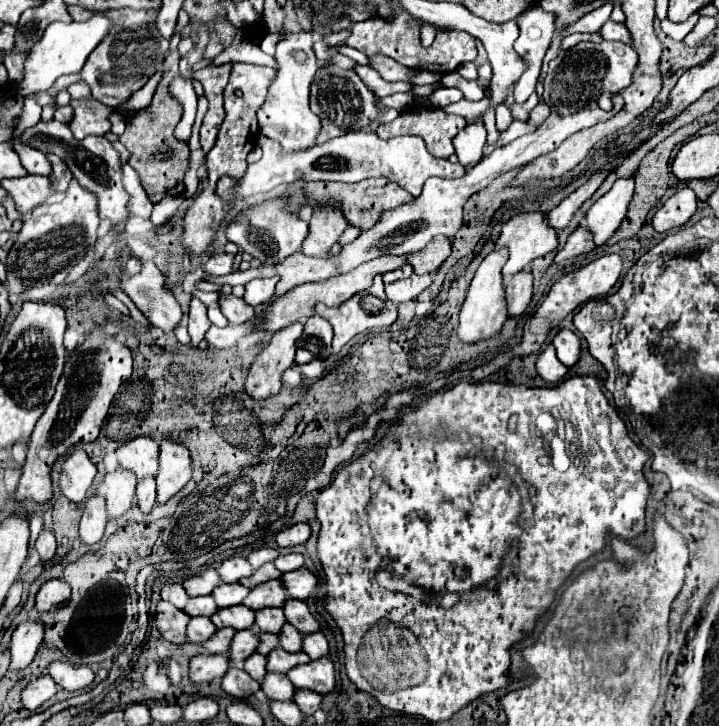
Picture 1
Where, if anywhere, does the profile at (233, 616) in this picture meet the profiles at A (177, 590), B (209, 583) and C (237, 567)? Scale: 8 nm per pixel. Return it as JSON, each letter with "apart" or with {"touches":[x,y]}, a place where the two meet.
{"A":"apart","B":"apart","C":"apart"}

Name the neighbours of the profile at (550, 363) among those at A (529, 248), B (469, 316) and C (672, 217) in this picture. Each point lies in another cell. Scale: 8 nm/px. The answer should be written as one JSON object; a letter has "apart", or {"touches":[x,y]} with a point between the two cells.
{"A":"apart","B":"apart","C":"apart"}

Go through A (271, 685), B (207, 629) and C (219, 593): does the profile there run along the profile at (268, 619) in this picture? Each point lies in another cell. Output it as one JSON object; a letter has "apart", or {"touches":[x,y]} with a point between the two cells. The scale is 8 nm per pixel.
{"A":"apart","B":"apart","C":"apart"}

